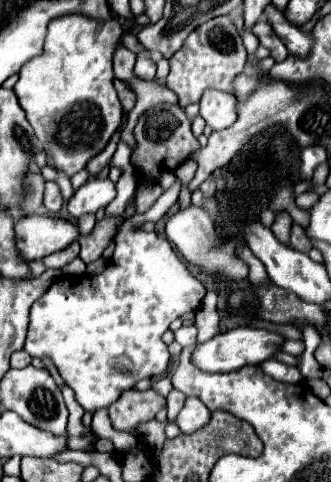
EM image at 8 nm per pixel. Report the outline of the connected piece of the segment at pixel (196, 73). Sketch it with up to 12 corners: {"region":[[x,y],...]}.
{"region":[[228,16],[198,26],[170,58],[180,106],[234,94],[246,48]]}

